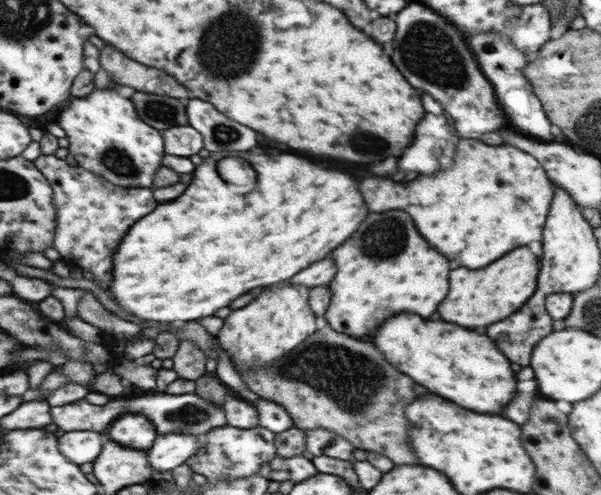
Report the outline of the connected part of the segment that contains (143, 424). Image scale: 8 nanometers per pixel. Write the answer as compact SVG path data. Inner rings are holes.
M127 413L114 420L109 437L122 447L147 451L153 448L158 437L156 430L145 415Z

